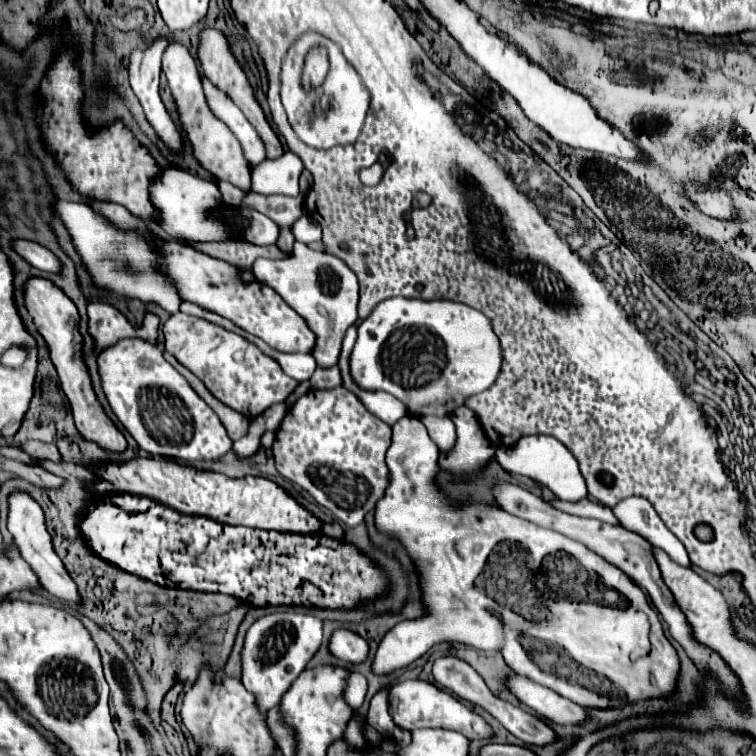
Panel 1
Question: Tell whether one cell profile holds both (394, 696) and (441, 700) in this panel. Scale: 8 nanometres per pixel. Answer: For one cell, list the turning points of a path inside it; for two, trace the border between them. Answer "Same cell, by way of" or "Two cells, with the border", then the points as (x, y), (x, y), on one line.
Same cell, by way of (413, 689)

